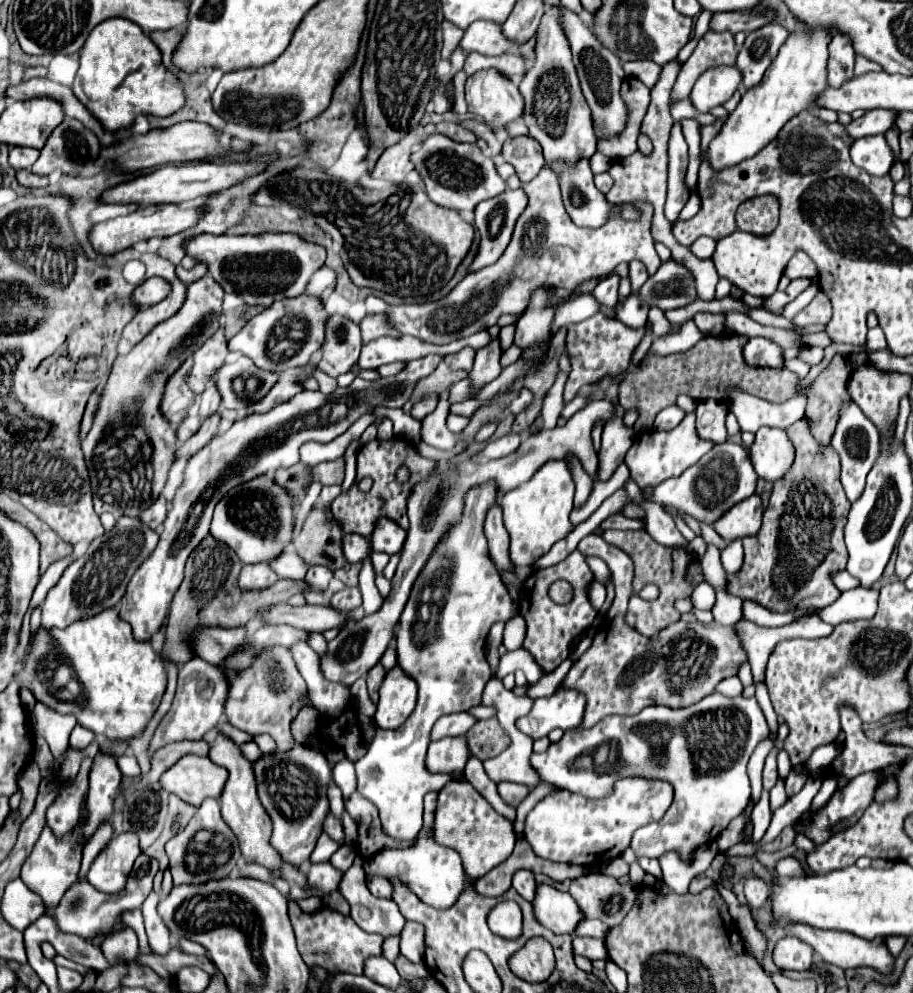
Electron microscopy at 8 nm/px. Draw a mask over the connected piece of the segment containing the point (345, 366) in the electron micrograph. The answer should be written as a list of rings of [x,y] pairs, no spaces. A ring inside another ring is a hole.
[[[330,316],[326,320],[326,340],[322,344],[322,360],[318,368],[336,378],[356,364],[362,350],[360,326],[342,316]]]

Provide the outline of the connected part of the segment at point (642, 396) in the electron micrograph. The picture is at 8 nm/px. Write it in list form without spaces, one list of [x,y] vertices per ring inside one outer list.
[[[706,336],[706,340],[700,340],[694,348],[690,348],[688,352],[684,354],[670,354],[670,356],[650,356],[650,360],[646,360],[646,364],[642,364],[642,372],[634,372],[634,376],[626,376],[626,384],[622,384],[620,388],[620,406],[628,412],[632,408],[638,410],[638,420],[634,424],[634,432],[648,432],[652,430],[652,424],[654,424],[654,418],[660,410],[676,404],[676,396],[678,394],[686,394],[690,398],[696,398],[696,400],[710,400],[710,398],[718,398],[722,402],[726,402],[730,398],[730,392],[728,388],[738,388],[742,392],[748,392],[748,394],[756,394],[764,400],[779,403],[786,400],[786,388],[792,388],[792,374],[791,371],[786,369],[786,374],[782,376],[782,370],[770,370],[770,368],[748,368],[742,360],[742,344],[746,344],[748,338],[744,336],[738,336],[734,340],[726,338],[718,338],[718,336]]]

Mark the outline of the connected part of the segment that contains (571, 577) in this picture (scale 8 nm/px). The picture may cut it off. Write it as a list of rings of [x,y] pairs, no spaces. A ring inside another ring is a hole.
[[[572,552],[566,560],[562,560],[556,566],[544,568],[544,570],[536,570],[532,572],[530,578],[524,580],[522,584],[522,602],[520,602],[520,614],[526,620],[526,638],[522,648],[528,650],[534,660],[546,670],[552,672],[558,664],[562,664],[568,658],[568,650],[572,640],[584,632],[592,620],[596,618],[596,610],[590,606],[590,602],[586,600],[586,584],[590,584],[590,580],[594,578],[594,574],[590,572],[586,562],[576,562],[576,552]],[[554,580],[568,580],[574,588],[574,596],[568,604],[558,606],[548,598],[548,586]]]

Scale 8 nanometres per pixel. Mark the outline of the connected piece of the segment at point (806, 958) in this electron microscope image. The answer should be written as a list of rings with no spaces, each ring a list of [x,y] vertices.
[[[786,936],[774,948],[774,964],[780,970],[808,970],[812,954],[814,950],[806,942]]]

